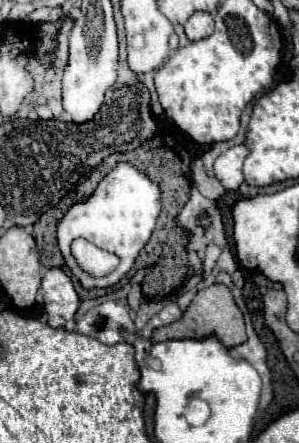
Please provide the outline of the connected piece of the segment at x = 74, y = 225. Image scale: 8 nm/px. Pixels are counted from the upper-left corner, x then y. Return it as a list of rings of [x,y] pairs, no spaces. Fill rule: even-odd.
[[[119,162],[97,186],[95,194],[83,202],[83,204],[73,204],[69,212],[57,222],[57,242],[63,252],[63,258],[71,272],[81,280],[85,288],[105,288],[117,284],[133,266],[139,250],[147,244],[155,222],[161,214],[163,202],[161,202],[161,188],[155,186],[155,182],[141,172],[137,166],[129,162]],[[75,238],[85,238],[85,240],[99,240],[99,248],[107,250],[111,254],[117,254],[121,258],[121,264],[117,266],[115,272],[95,278],[81,270],[77,260],[71,254],[71,242]]]

